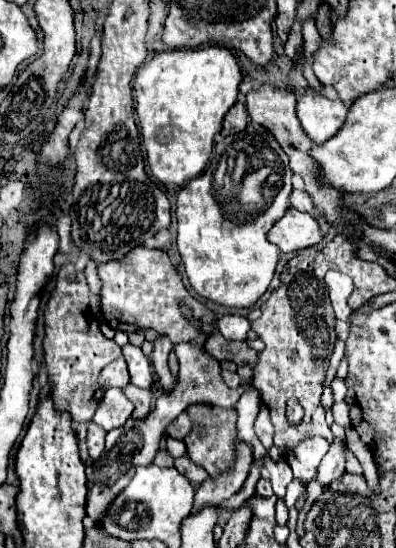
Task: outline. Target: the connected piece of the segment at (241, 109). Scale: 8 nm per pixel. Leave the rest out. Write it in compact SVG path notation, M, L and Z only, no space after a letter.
M236 102L228 114L224 116L224 128L222 128L222 136L228 136L228 134L236 134L240 130L244 130L248 124L248 112L246 112L246 106L244 102Z

